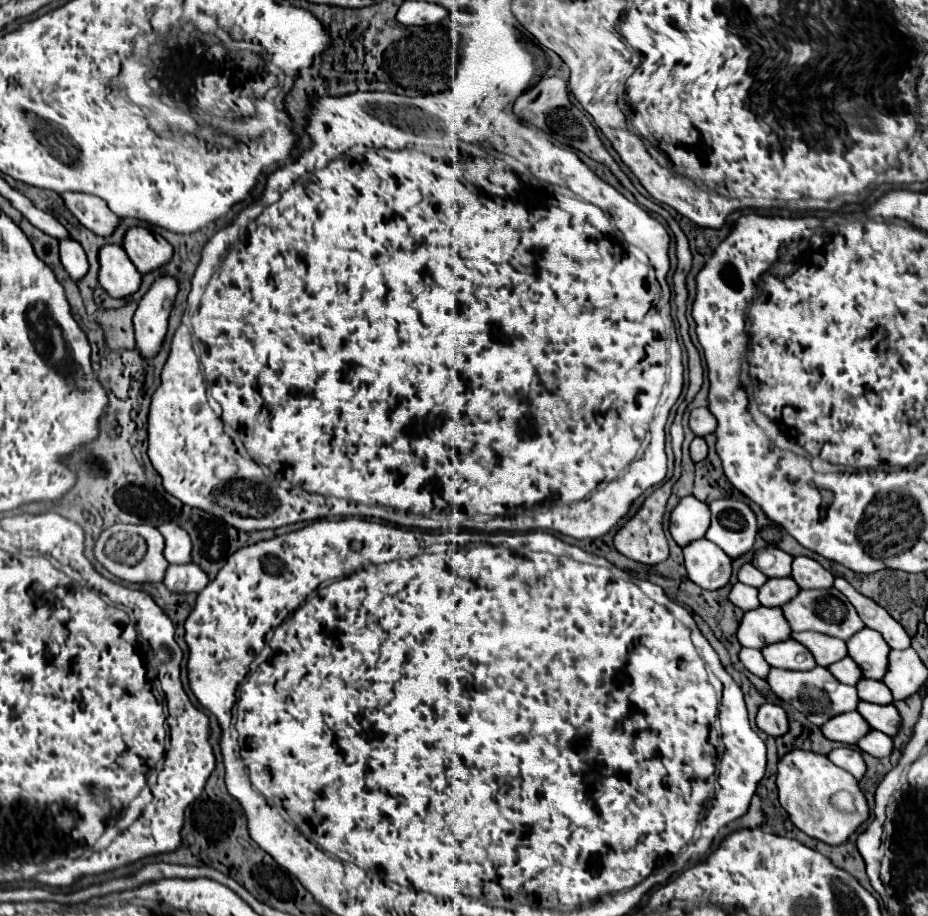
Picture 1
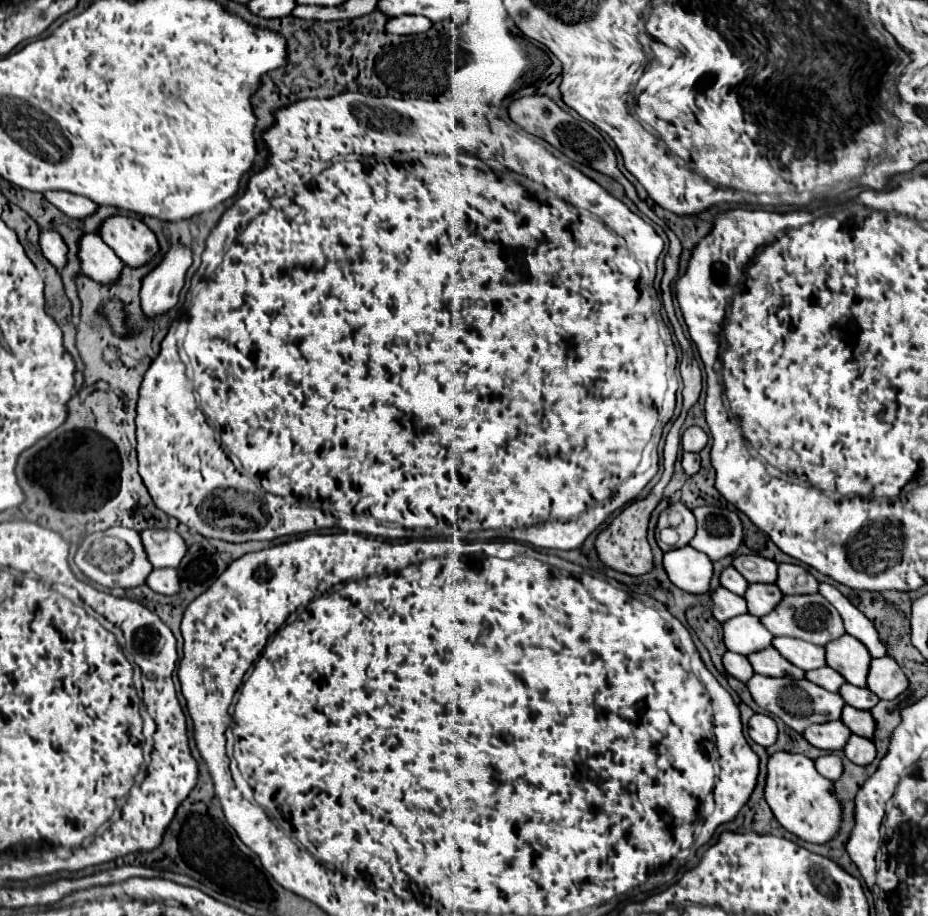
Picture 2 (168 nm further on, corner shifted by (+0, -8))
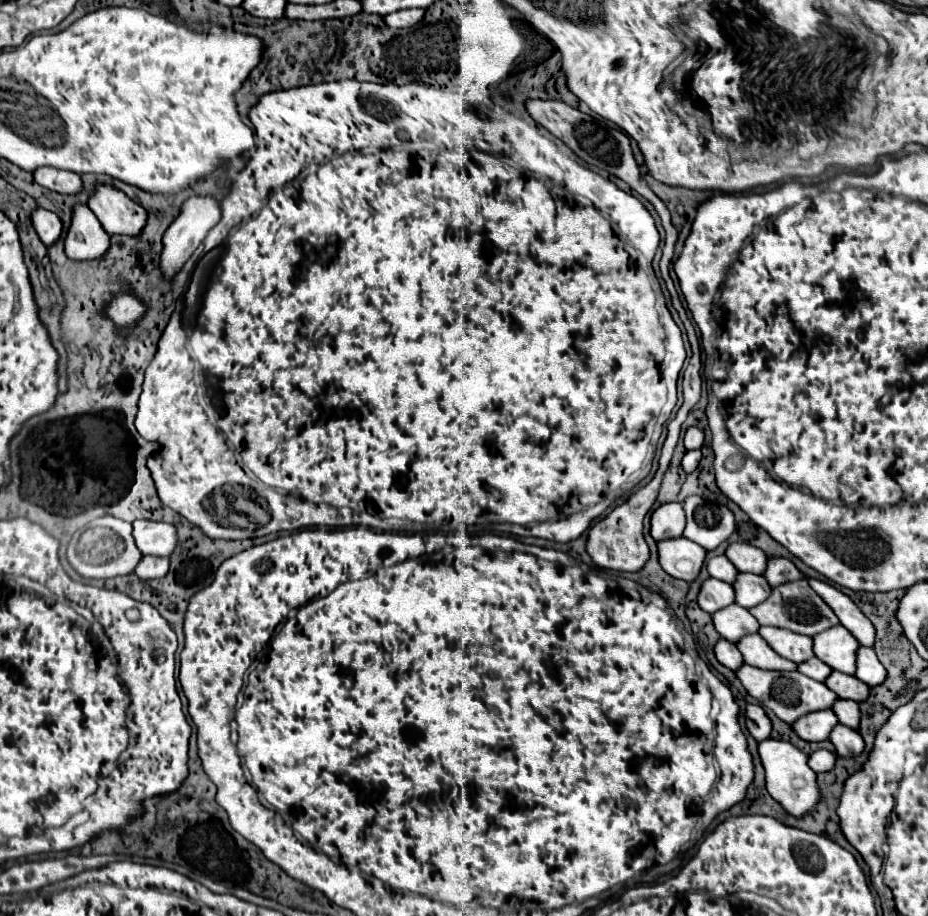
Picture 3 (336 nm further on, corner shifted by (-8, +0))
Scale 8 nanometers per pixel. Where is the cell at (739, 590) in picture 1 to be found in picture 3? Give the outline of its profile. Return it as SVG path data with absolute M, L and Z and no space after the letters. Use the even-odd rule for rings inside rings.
M707 578L703 584L701 584L701 590L697 594L697 604L701 610L713 614L729 604L735 602L735 596L733 596L733 588L731 584L725 584L721 580L713 580L713 578Z

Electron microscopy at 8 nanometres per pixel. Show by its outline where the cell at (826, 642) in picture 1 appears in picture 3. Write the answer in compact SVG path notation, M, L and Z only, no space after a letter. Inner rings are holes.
M761 626L759 636L783 658L793 660L793 662L803 662L811 658L811 638L793 634L783 628L773 628L773 626Z

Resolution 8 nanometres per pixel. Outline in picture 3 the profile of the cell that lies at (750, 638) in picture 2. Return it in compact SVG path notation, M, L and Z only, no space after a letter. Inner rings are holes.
M729 604L721 608L721 612L715 612L713 624L715 624L715 630L721 634L721 638L729 642L737 642L741 636L755 634L759 628L757 620L753 620L749 610L737 604Z

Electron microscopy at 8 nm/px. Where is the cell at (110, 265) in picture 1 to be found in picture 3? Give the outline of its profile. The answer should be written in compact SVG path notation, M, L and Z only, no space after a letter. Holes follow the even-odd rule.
M75 204L71 226L65 236L65 254L71 260L93 260L109 248L109 234L101 228L89 206Z

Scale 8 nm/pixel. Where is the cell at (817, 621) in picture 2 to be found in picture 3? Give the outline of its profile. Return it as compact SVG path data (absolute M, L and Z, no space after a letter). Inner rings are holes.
M795 580L795 582L787 582L787 584L779 584L771 590L769 598L753 608L749 608L749 612L757 618L757 622L761 626L777 626L777 628L787 628L791 632L797 634L805 634L805 636L815 636L831 626L837 626L839 620L837 616L833 616L833 612L829 610L827 604L823 604L823 600L809 588L807 580Z

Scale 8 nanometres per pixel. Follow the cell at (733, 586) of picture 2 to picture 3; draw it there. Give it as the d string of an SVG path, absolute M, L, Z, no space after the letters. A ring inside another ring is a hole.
M713 556L707 560L707 572L711 578L717 578L717 580L723 580L723 582L731 582L735 580L737 576L737 568L733 568L733 564L725 558L725 556Z

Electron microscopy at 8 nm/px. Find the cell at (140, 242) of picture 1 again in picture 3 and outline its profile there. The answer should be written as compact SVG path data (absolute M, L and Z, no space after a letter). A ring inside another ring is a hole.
M97 184L87 206L109 234L135 236L143 230L147 220L147 212L111 184Z

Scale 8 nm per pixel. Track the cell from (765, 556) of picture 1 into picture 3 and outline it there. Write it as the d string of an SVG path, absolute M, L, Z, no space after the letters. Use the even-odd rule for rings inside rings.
M733 542L727 546L725 550L725 556L729 558L729 562L739 570L739 572L753 572L753 574L761 574L765 570L765 560L767 556L747 544L747 542Z

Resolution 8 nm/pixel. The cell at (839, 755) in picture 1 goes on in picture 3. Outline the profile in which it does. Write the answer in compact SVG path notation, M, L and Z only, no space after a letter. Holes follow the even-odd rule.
M817 750L817 752L813 752L813 754L809 754L809 768L813 770L813 772L827 772L829 768L833 768L833 764L835 764L835 754L833 752L829 752L829 750Z

